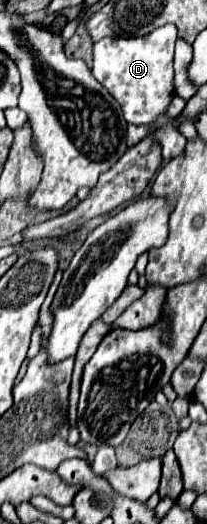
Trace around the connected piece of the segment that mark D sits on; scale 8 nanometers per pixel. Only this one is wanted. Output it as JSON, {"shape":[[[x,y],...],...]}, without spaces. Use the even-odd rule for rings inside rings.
{"shape":[[[165,24],[139,38],[103,38],[93,46],[93,76],[121,104],[127,124],[151,126],[149,136],[161,146],[161,156],[169,162],[183,154],[185,138],[171,126],[167,108],[173,100],[173,48],[177,28]]]}

